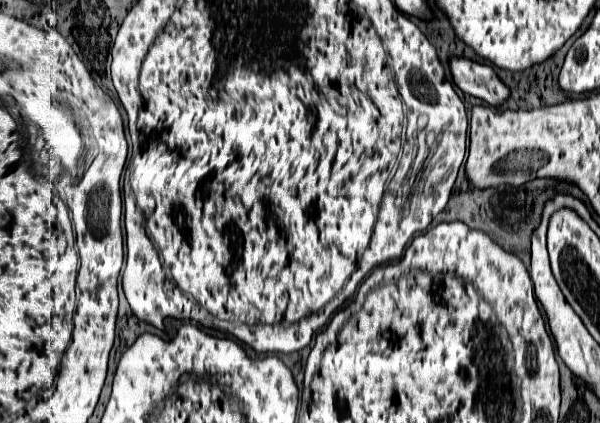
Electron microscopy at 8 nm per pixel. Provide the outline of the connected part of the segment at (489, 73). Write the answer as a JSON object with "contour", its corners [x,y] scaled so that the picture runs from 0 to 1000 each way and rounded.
{"contour":[[[753,137],[750,161],[760,203],[777,222],[807,236],[813,251],[833,251],[850,232],[850,208],[817,156],[777,137]]]}

